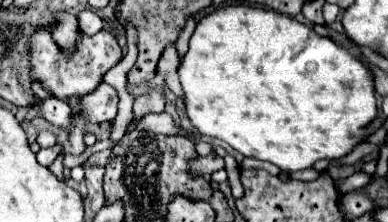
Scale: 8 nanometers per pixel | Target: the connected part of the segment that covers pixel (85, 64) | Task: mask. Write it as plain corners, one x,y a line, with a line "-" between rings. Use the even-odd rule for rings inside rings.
46,30
32,34
28,42
32,48
32,78
38,78
44,84
44,88
50,90
60,100
68,100
70,96
76,96
76,94
94,92
98,88
98,84
102,82
102,76
112,66
116,66
122,58
122,50
120,50
116,38
106,30
100,30
96,36
80,34
76,54
70,60
60,52
60,48
56,46
56,42
52,40
52,36

